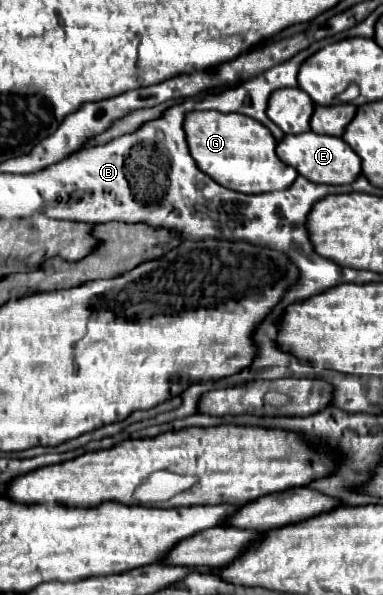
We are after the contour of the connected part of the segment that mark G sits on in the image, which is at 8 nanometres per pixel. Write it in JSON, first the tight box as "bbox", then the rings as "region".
{"bbox":[185,110,295,194],"region":[[[205,110],[205,112],[189,112],[185,116],[185,134],[189,152],[205,174],[209,174],[217,184],[243,192],[243,194],[263,194],[263,192],[275,192],[275,190],[287,190],[295,178],[295,168],[289,168],[287,164],[281,164],[275,154],[275,138],[257,120],[245,116],[245,114],[223,114],[217,110]]]}

